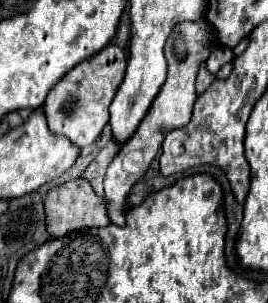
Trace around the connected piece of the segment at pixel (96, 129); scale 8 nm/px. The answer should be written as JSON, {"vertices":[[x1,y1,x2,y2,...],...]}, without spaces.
{"vertices":[[116,44,104,46,96,56,80,62,70,72,66,72,62,80,48,92,44,104,44,114,50,132,68,138,80,148,94,144,110,120,108,106,124,80,124,72,126,72,126,54]]}

